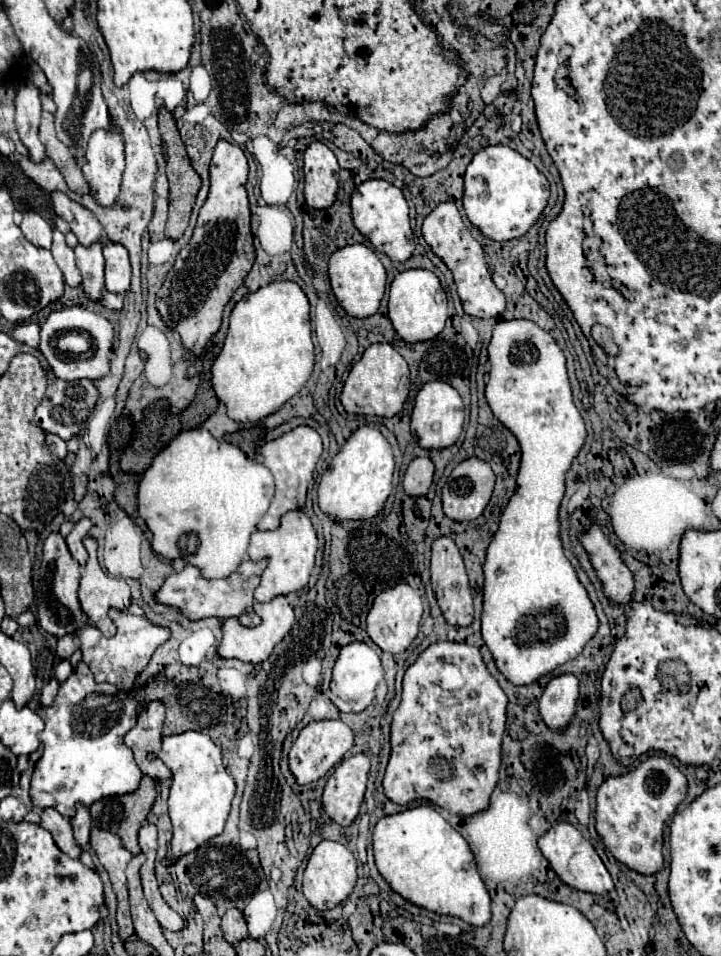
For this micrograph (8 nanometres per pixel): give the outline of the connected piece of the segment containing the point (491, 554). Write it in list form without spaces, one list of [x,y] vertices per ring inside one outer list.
[[[513,319],[513,321],[499,321],[493,329],[493,337],[489,343],[489,361],[491,361],[491,371],[489,371],[489,383],[485,387],[485,395],[487,395],[487,403],[493,411],[493,415],[517,437],[519,445],[521,445],[521,467],[519,467],[519,477],[517,477],[517,489],[513,493],[513,497],[509,499],[501,521],[499,521],[499,529],[493,535],[493,541],[487,549],[487,561],[483,565],[485,571],[485,587],[483,587],[483,615],[481,615],[481,629],[483,629],[483,641],[489,647],[489,651],[495,657],[497,669],[513,683],[513,685],[529,685],[533,681],[537,681],[539,677],[543,677],[545,673],[553,671],[555,667],[567,663],[569,659],[575,659],[581,649],[587,645],[587,641],[597,633],[597,613],[595,607],[589,599],[589,593],[585,591],[585,587],[581,585],[575,567],[571,565],[571,561],[565,557],[563,553],[563,543],[561,543],[561,523],[559,523],[559,505],[561,499],[565,495],[565,475],[573,463],[573,459],[579,455],[579,449],[585,443],[587,431],[585,431],[585,421],[581,417],[581,413],[577,411],[577,407],[573,405],[573,395],[571,395],[571,383],[569,383],[569,375],[567,375],[567,365],[565,365],[565,355],[561,351],[561,347],[555,343],[555,339],[543,331],[539,325],[535,323],[525,323],[525,319]]]

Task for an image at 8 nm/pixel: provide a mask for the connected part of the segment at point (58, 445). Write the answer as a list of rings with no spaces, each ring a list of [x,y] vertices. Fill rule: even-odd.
[[[49,433],[49,435],[47,435],[47,447],[49,447],[49,451],[51,451],[53,455],[57,455],[59,459],[63,459],[63,457],[67,455],[65,441],[63,441],[59,435],[53,435],[53,433]]]

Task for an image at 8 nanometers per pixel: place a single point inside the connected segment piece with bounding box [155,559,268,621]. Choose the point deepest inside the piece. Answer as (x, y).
(197, 597)

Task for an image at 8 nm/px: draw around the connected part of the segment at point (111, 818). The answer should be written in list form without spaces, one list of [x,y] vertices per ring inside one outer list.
[[[143,775],[137,791],[127,793],[127,795],[103,797],[95,801],[89,807],[93,823],[97,827],[115,831],[121,837],[125,849],[137,855],[141,853],[141,847],[137,843],[137,831],[147,819],[151,805],[155,801],[155,795],[157,795],[155,779],[151,779],[149,775]]]

